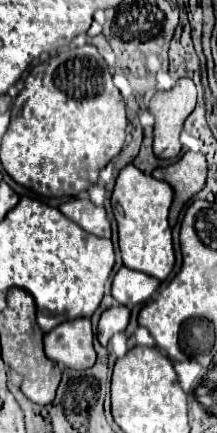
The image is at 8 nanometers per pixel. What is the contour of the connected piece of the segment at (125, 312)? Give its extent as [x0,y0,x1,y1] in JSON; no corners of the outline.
[98,306,130,346]

